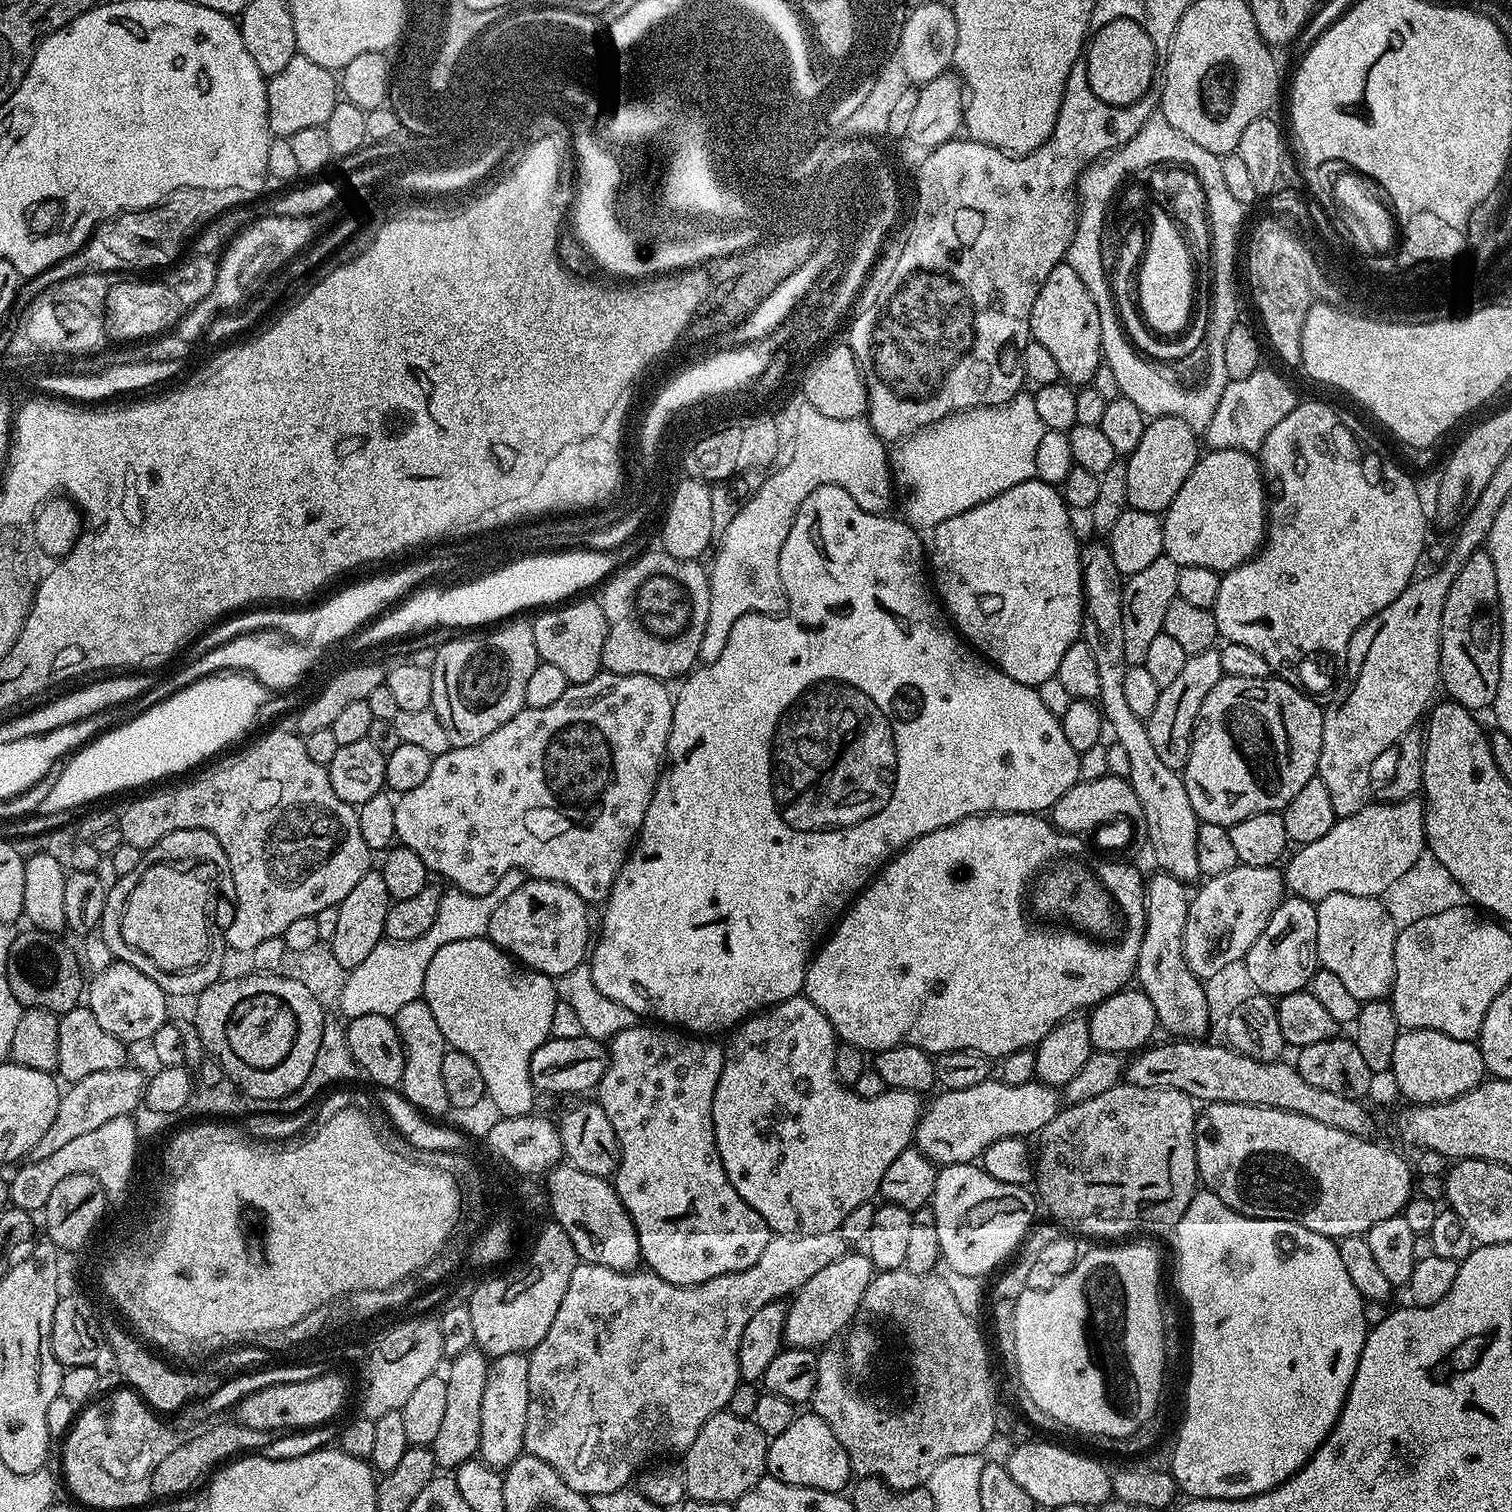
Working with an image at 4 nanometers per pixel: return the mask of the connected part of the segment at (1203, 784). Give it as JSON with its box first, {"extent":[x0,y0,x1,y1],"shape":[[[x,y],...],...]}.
{"extent":[1182,675,1324,826],"shape":[[[1271,675],[1262,678],[1221,676],[1218,686],[1206,694],[1202,710],[1198,710],[1190,754],[1182,773],[1196,819],[1205,824],[1231,826],[1254,814],[1284,809],[1290,798],[1314,779],[1320,766],[1324,713],[1321,705],[1316,704],[1319,703],[1313,697]]]}

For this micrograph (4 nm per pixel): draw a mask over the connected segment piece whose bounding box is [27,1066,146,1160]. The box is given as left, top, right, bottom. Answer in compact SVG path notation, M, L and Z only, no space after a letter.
M132 1067L98 1070L98 1074L71 1081L63 1089L58 1102L58 1114L54 1114L54 1122L50 1122L46 1134L42 1134L42 1138L38 1138L38 1143L29 1150L27 1159L47 1158L49 1154L55 1154L61 1146L66 1146L66 1142L80 1137L81 1134L87 1134L90 1130L98 1130L98 1126L110 1122L110 1118L132 1116L135 1108L141 1107L146 1091L145 1073L142 1074Z

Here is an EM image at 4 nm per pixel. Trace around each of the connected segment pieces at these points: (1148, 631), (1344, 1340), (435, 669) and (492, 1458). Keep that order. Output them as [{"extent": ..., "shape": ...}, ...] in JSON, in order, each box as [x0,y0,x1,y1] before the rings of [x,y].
[{"extent":[1122,555,1181,666],"shape":[[[1163,555],[1154,558],[1150,566],[1143,570],[1138,570],[1138,574],[1127,577],[1122,590],[1122,635],[1126,642],[1126,662],[1130,666],[1143,665],[1147,652],[1150,650],[1150,642],[1158,638],[1158,634],[1164,630],[1166,622],[1166,610],[1170,610],[1170,602],[1177,600],[1176,591],[1178,590],[1178,574],[1181,567],[1174,563],[1169,556]]]},{"extent":[1170,1190,1370,1500],"shape":[[[1198,1190],[1194,1194],[1194,1198],[1190,1198],[1190,1206],[1186,1206],[1186,1214],[1182,1214],[1182,1218],[1177,1220],[1174,1225],[1176,1231],[1176,1288],[1180,1291],[1182,1299],[1188,1303],[1188,1312],[1192,1315],[1192,1365],[1188,1368],[1188,1397],[1184,1400],[1184,1421],[1180,1424],[1180,1433],[1176,1436],[1176,1445],[1172,1448],[1172,1465],[1170,1471],[1172,1477],[1176,1480],[1176,1487],[1181,1493],[1185,1492],[1185,1497],[1199,1498],[1201,1500],[1241,1500],[1242,1498],[1250,1498],[1257,1496],[1263,1492],[1274,1490],[1282,1482],[1286,1482],[1290,1477],[1300,1470],[1300,1467],[1310,1460],[1317,1450],[1324,1444],[1324,1439],[1331,1434],[1336,1419],[1340,1417],[1340,1411],[1344,1405],[1344,1399],[1348,1396],[1348,1391],[1352,1385],[1352,1379],[1356,1373],[1358,1366],[1358,1358],[1366,1347],[1364,1340],[1368,1337],[1370,1326],[1364,1317],[1364,1297],[1358,1294],[1358,1286],[1354,1286],[1354,1282],[1350,1282],[1350,1277],[1346,1274],[1346,1269],[1342,1263],[1342,1257],[1338,1255],[1338,1243],[1333,1237],[1323,1236],[1322,1234],[1314,1234],[1314,1230],[1306,1230],[1306,1226],[1302,1226],[1298,1222],[1290,1222],[1289,1220],[1259,1220],[1258,1218],[1250,1218],[1242,1216],[1235,1212],[1233,1208],[1228,1208],[1222,1202],[1222,1198],[1218,1198],[1218,1194],[1207,1190]]]},{"extent":[430,618,538,747],"shape":[[[524,618],[481,631],[484,632],[481,636],[460,634],[456,640],[435,649],[436,661],[430,664],[434,678],[431,709],[438,714],[442,726],[446,726],[452,747],[474,746],[474,742],[482,742],[486,734],[494,734],[498,726],[510,722],[524,707],[526,682],[538,657],[532,625],[527,619],[520,619]]]},{"extent":[479,1352,530,1468],"shape":[[[523,1352],[502,1354],[488,1365],[486,1390],[482,1394],[482,1430],[480,1431],[479,1459],[491,1468],[509,1468],[524,1452],[526,1410],[530,1394],[530,1362]]]}]

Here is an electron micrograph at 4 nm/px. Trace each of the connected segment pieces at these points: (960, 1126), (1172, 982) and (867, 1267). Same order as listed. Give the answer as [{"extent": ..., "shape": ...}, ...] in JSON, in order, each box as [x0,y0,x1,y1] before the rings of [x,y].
[{"extent":[914,1078,1062,1166],"shape":[[[990,1078],[966,1090],[944,1090],[939,1094],[933,1095],[921,1111],[914,1137],[916,1149],[937,1166],[979,1161],[987,1148],[1000,1139],[1035,1137],[1062,1107],[1057,1089],[1039,1082],[1006,1085],[1000,1078]]]},{"extent":[1135,871,1209,1038],"shape":[[[1157,871],[1156,876],[1148,876],[1144,890],[1144,905],[1146,906],[1144,937],[1141,940],[1141,949],[1136,959],[1135,979],[1139,987],[1148,995],[1150,1002],[1154,1002],[1154,1014],[1157,1025],[1164,1028],[1176,1038],[1204,1038],[1209,1035],[1207,1010],[1207,996],[1204,993],[1204,984],[1199,976],[1195,976],[1188,969],[1182,946],[1182,934],[1186,930],[1186,914],[1190,899],[1189,885],[1183,884],[1178,878],[1170,874]]]},{"extent":[784,1250,873,1350],"shape":[[[856,1250],[849,1251],[847,1256],[838,1258],[838,1262],[830,1262],[830,1266],[814,1274],[814,1278],[796,1291],[788,1304],[784,1344],[790,1348],[813,1350],[831,1345],[832,1339],[855,1318],[856,1311],[861,1311],[866,1286],[870,1286],[873,1275],[871,1258],[863,1251]]]}]

